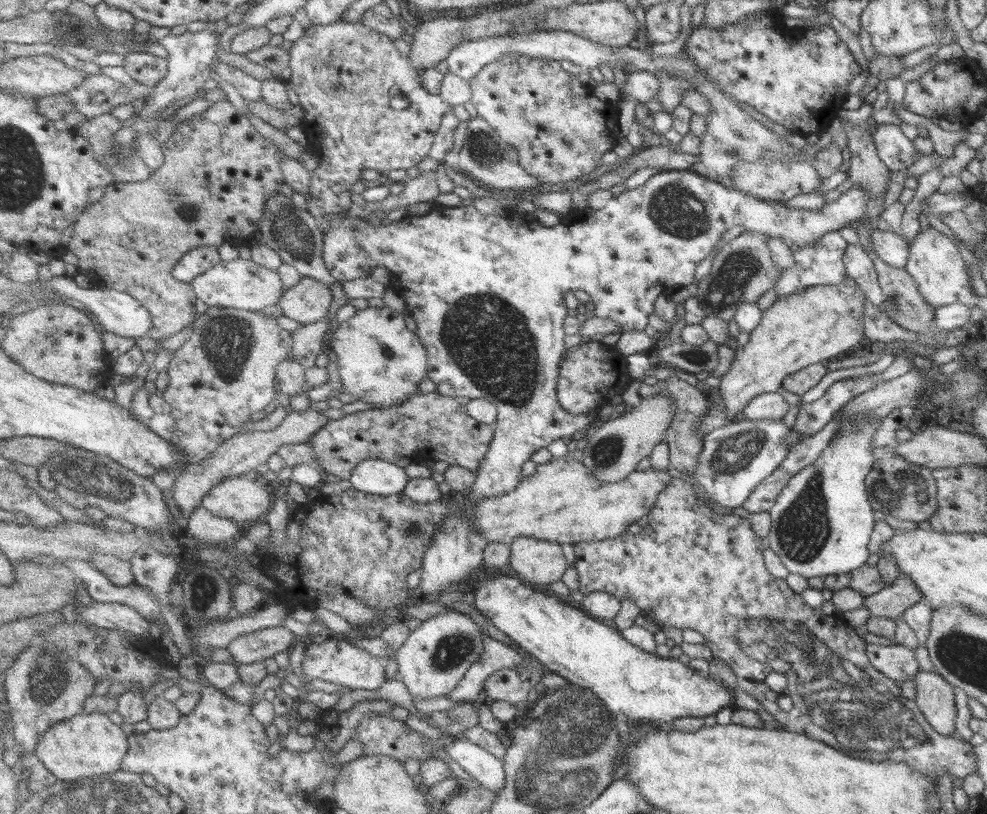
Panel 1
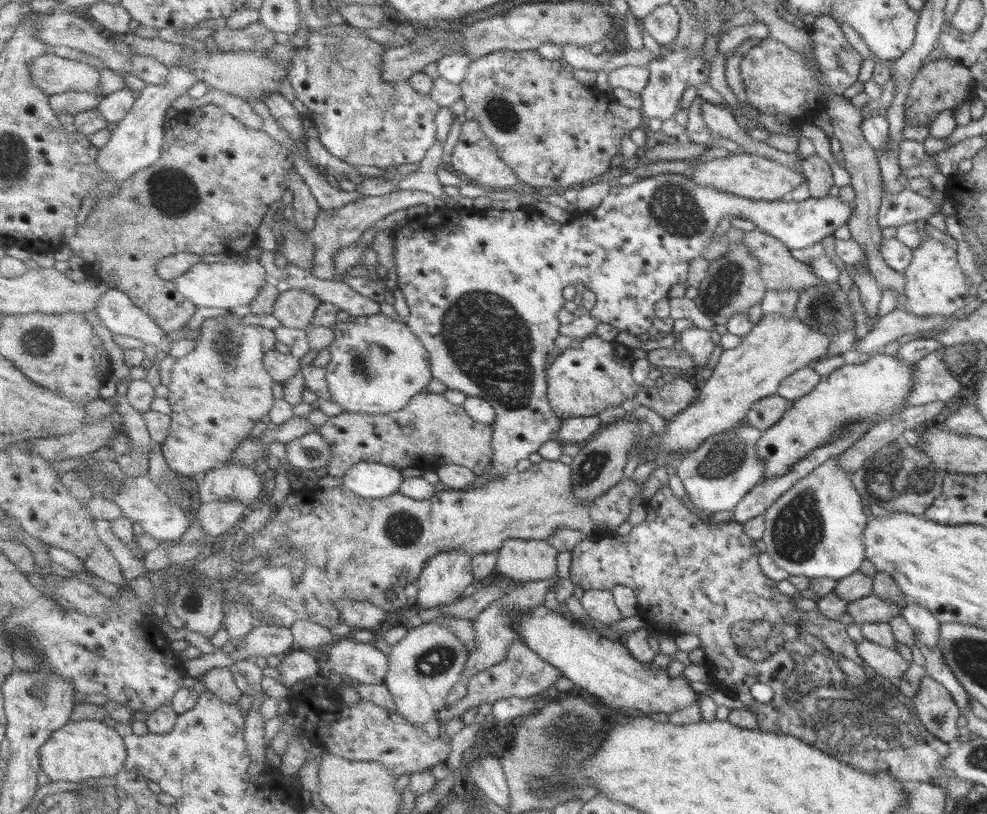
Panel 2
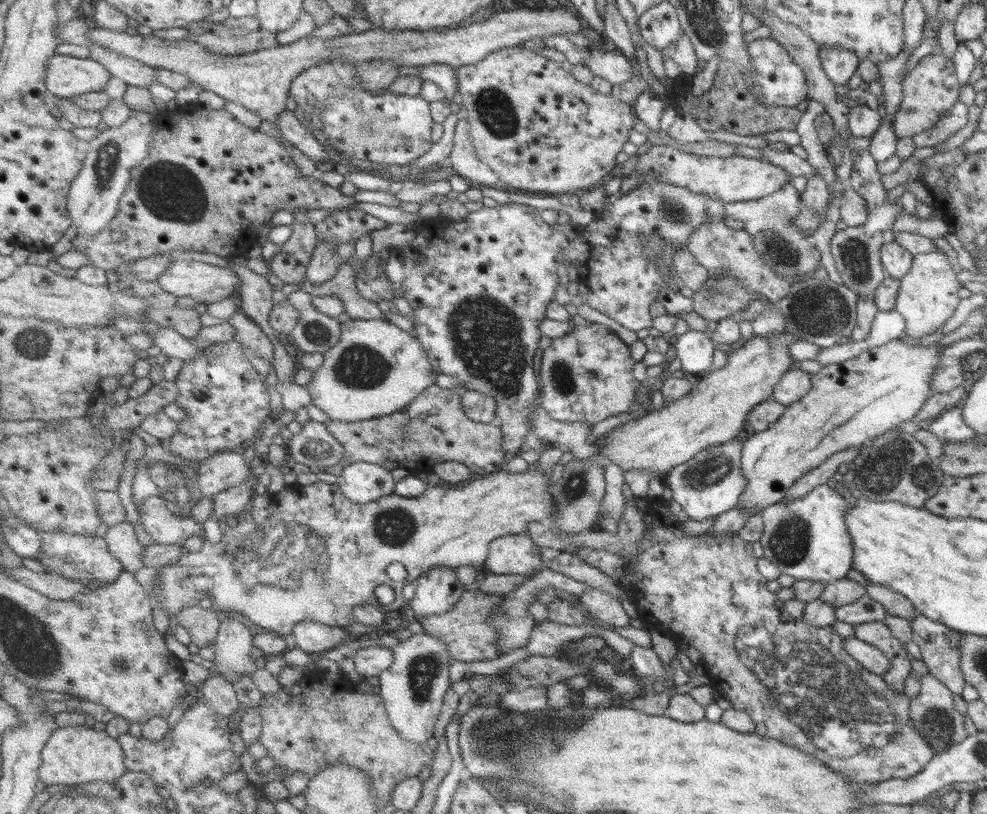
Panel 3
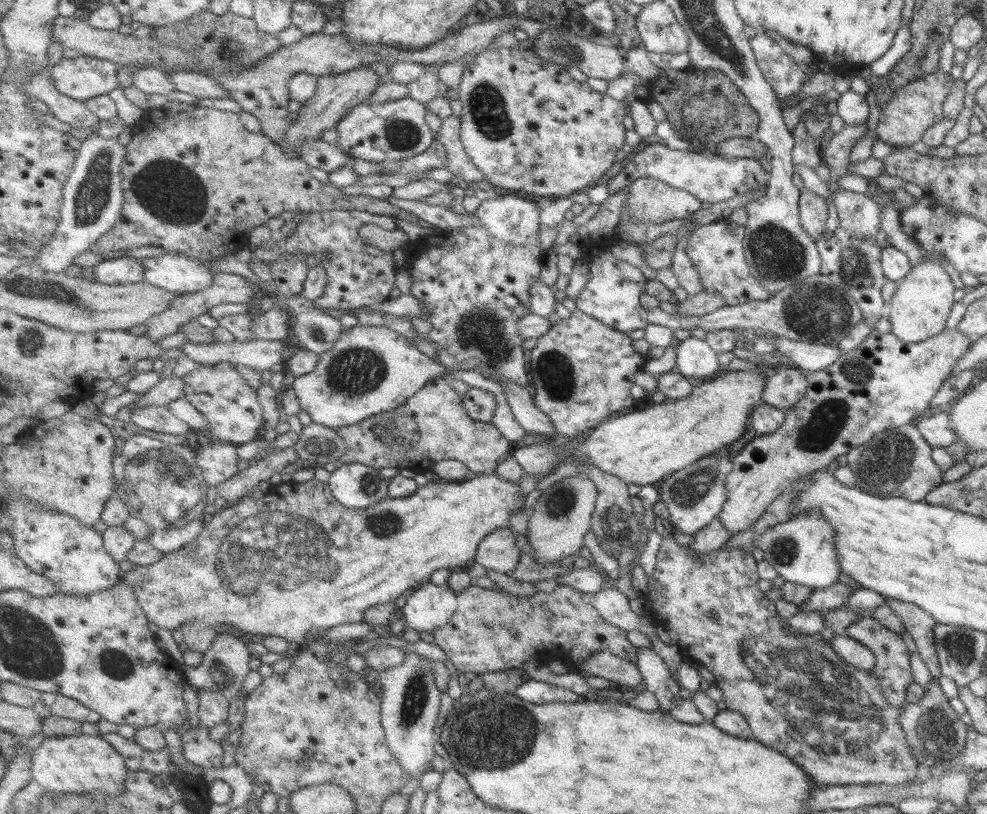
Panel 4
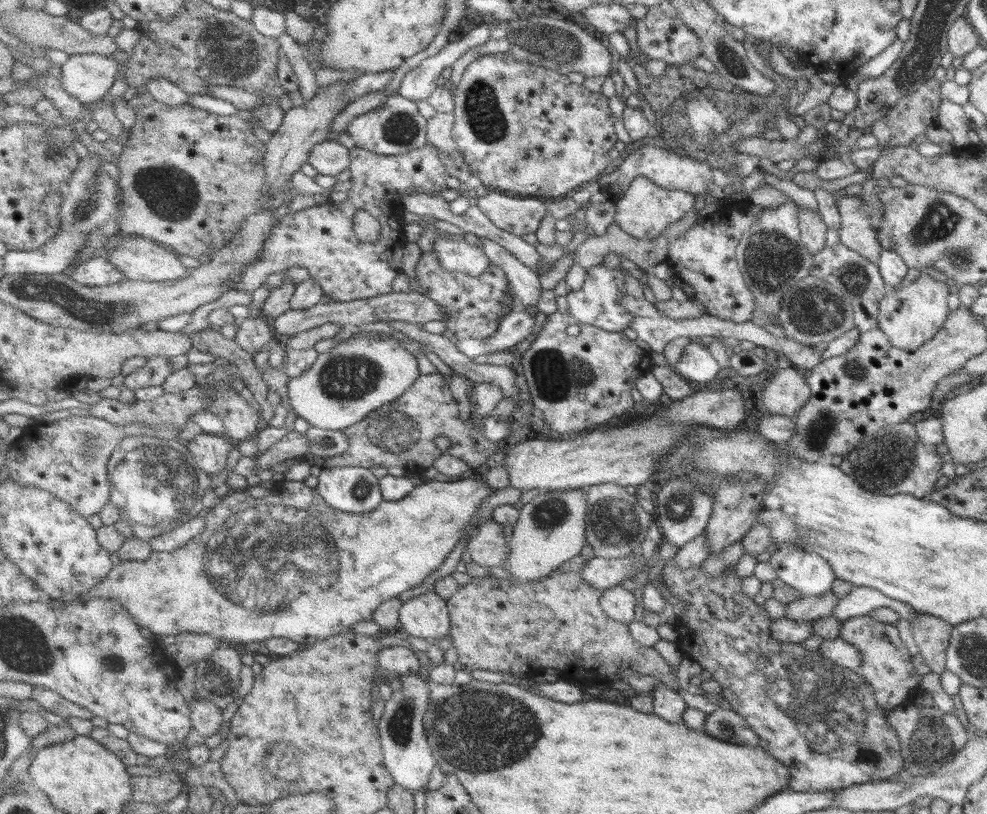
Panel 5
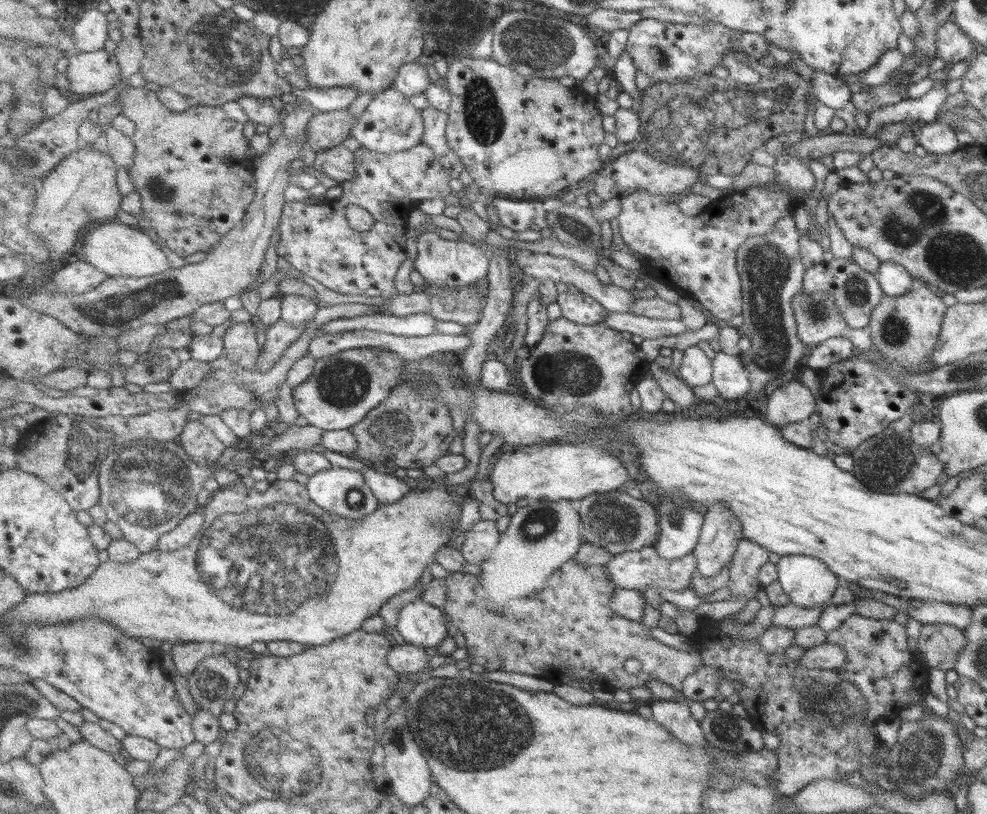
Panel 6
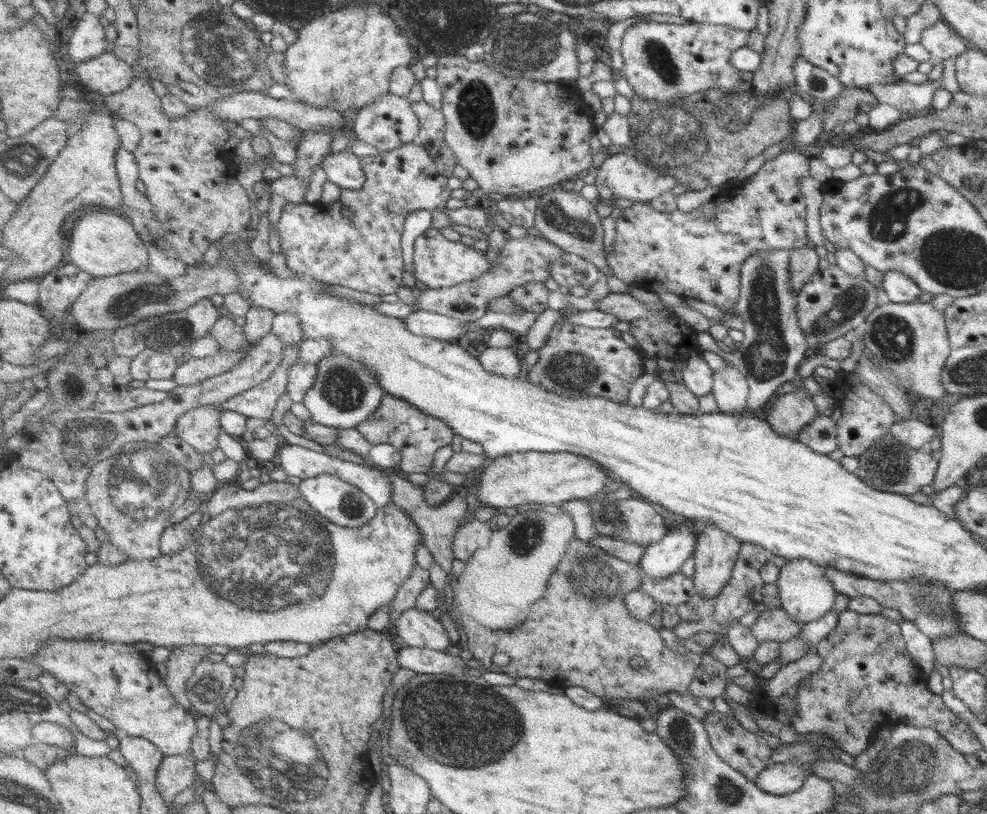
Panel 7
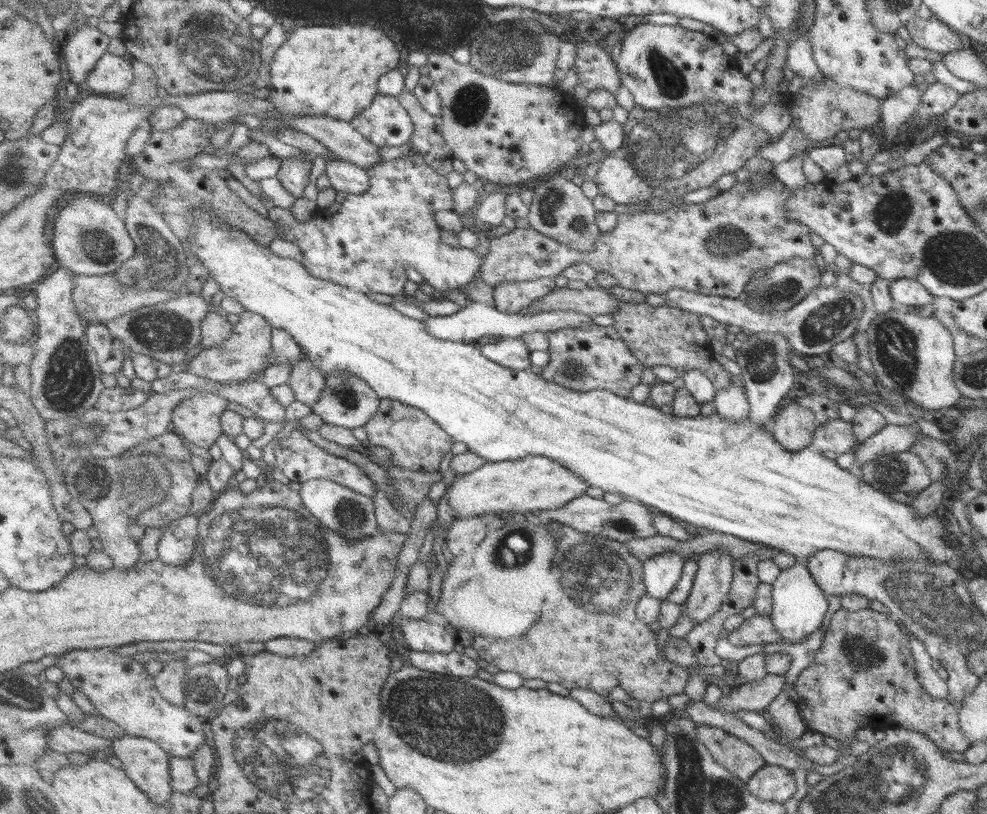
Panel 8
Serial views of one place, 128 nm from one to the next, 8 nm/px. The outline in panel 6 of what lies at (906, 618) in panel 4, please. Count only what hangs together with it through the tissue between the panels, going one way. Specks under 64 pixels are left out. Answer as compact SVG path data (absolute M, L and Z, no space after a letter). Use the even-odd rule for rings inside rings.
M948 624L923 625L918 638L918 649L924 655L924 663L928 669L944 672L953 670L956 658L962 650L966 650L968 639L964 631Z

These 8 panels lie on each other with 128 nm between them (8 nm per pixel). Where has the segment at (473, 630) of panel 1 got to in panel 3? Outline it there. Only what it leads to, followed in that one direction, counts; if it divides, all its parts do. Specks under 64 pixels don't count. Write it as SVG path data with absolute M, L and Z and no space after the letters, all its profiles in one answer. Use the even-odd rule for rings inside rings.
M424 632L401 642L393 650L396 654L396 662L380 676L382 695L389 710L390 722L394 724L394 728L400 732L400 736L404 740L414 742L414 744L426 745L428 740L436 737L438 720L443 713L448 691L452 688L450 666L452 666L453 658L450 654L450 648L439 637L436 638L436 636Z

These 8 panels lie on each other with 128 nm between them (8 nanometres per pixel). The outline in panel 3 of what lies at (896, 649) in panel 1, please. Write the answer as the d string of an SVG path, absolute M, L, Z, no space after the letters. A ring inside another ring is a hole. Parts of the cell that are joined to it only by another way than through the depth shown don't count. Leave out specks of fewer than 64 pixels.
M848 637L844 640L844 650L848 656L852 656L865 670L873 674L886 675L890 669L890 660L872 644L866 644L856 637Z

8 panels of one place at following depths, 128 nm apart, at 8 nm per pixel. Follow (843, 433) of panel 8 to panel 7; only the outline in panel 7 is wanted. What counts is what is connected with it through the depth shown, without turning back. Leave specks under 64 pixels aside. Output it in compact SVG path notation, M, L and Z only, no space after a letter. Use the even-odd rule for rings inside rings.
M817 416L806 428L802 429L796 440L814 452L827 455L838 448L836 422L828 416Z

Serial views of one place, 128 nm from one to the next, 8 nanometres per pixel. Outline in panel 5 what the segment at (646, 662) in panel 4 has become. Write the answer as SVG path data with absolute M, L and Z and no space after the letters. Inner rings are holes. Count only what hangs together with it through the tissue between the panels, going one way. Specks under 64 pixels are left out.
M662 683L658 685L651 693L654 697L654 710L653 712L672 722L672 724L686 725L685 712L688 710L686 700L682 698L682 694L676 689L673 689L669 684Z

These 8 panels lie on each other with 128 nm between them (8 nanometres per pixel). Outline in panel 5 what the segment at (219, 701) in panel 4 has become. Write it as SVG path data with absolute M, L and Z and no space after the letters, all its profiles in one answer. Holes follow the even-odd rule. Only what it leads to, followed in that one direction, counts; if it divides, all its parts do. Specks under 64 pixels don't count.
M196 697L192 702L193 724L196 731L206 739L220 734L224 726L223 708L208 699Z

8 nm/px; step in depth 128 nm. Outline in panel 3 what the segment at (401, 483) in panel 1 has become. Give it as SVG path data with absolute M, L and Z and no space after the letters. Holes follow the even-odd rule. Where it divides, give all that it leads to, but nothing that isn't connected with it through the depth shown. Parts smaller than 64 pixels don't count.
M360 461L346 467L337 484L342 487L346 497L358 504L366 504L393 495L398 483L390 469L381 464Z

